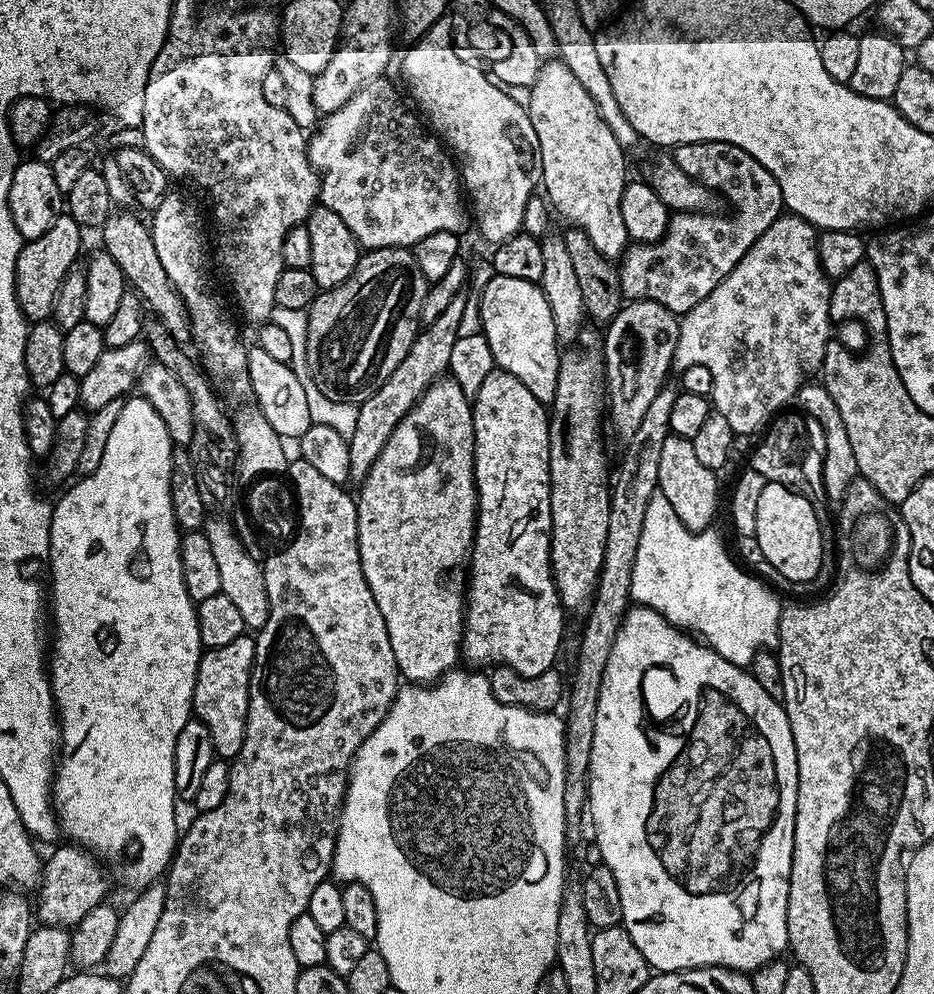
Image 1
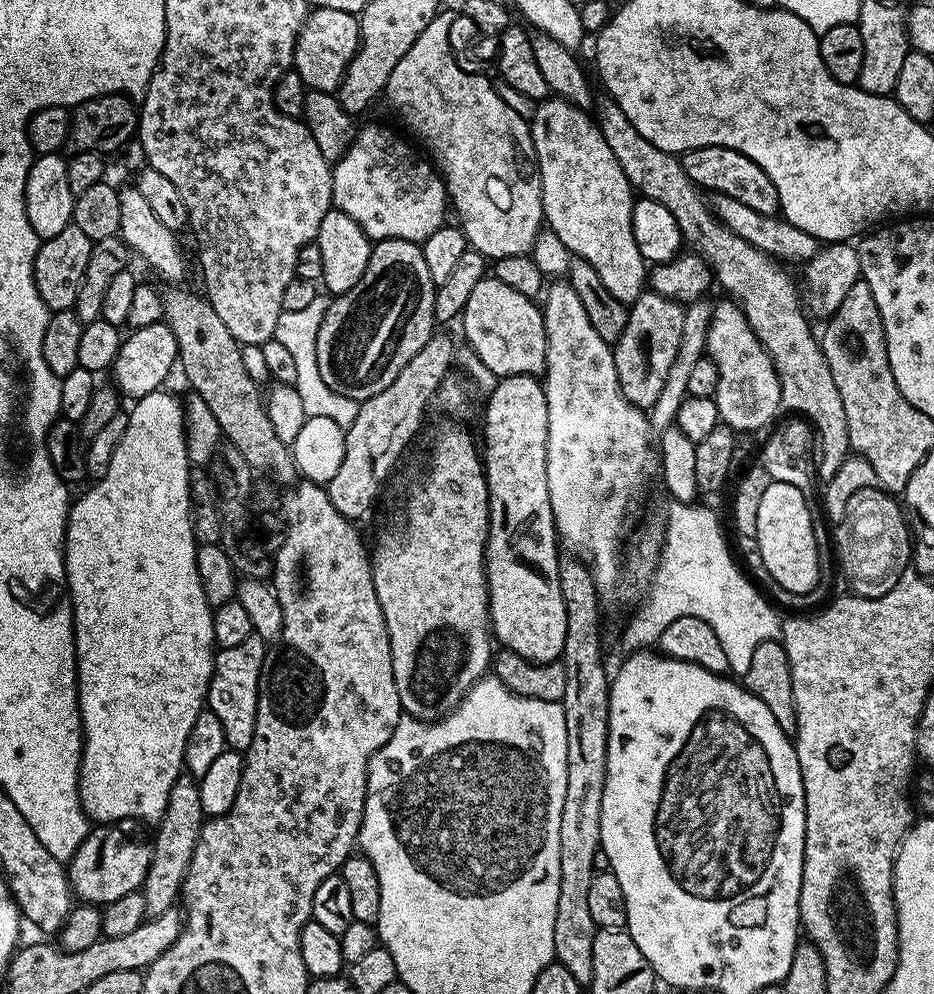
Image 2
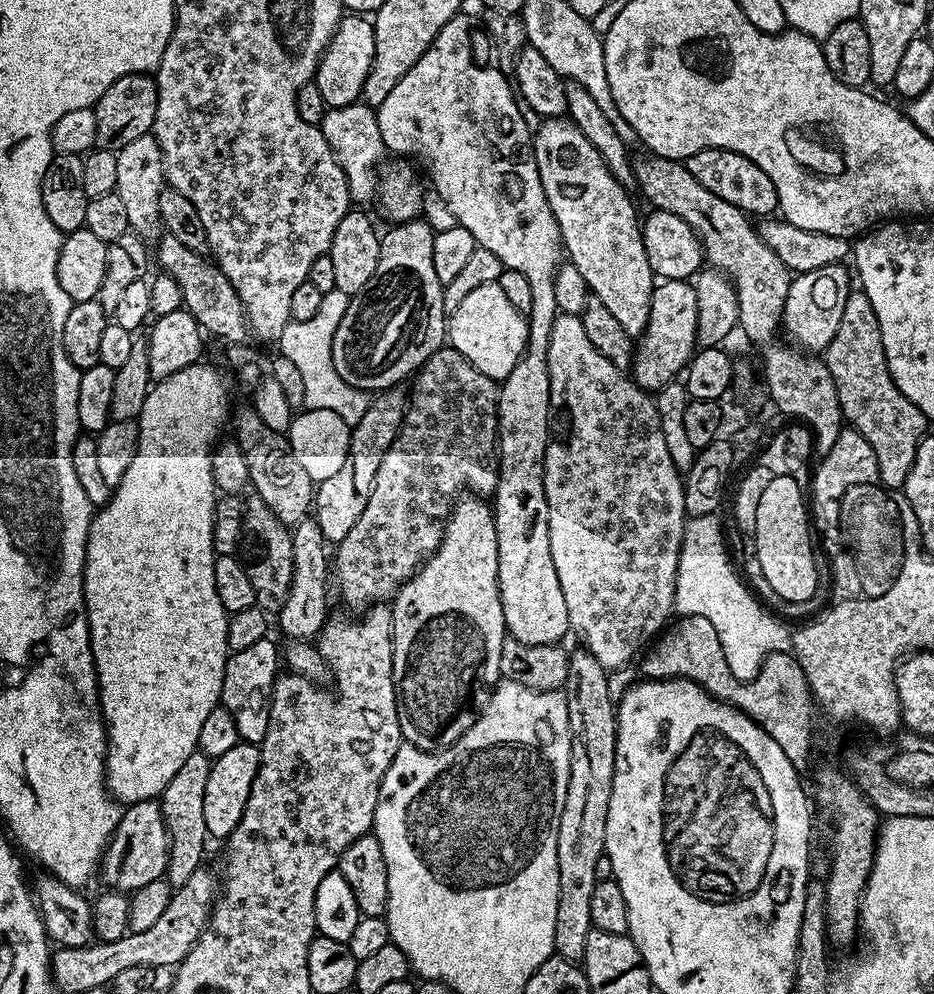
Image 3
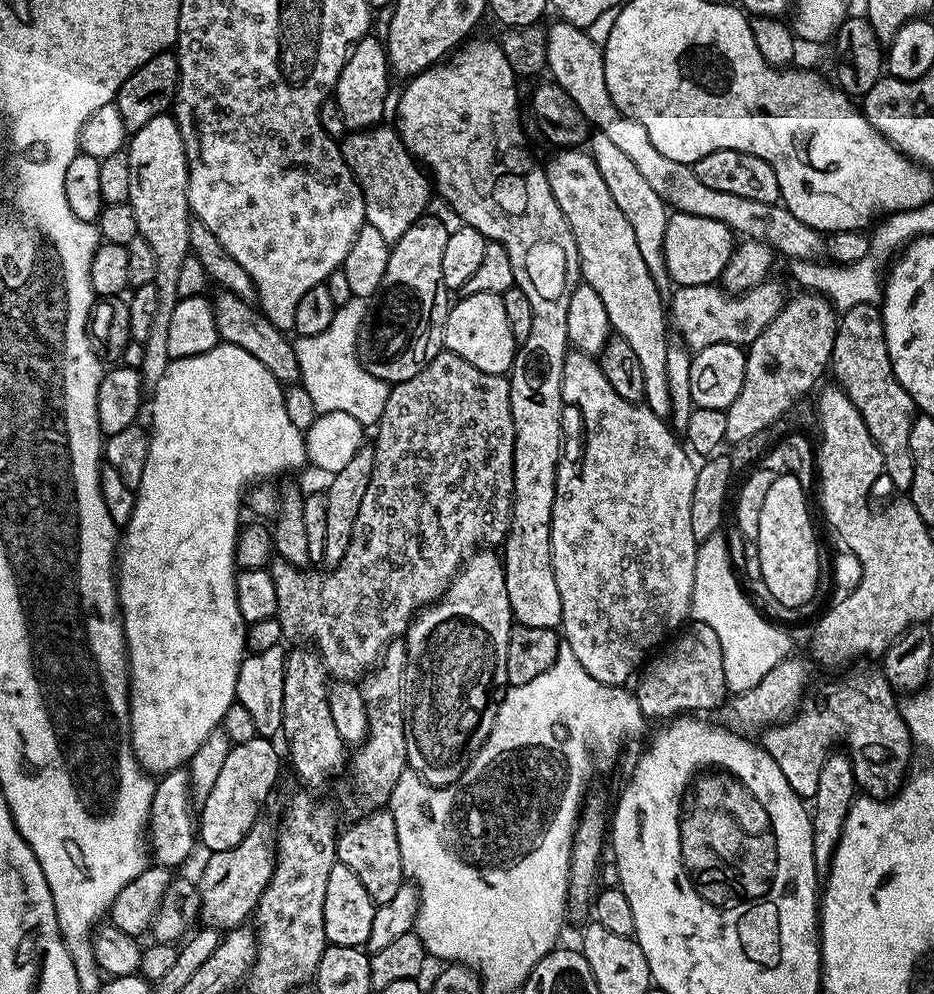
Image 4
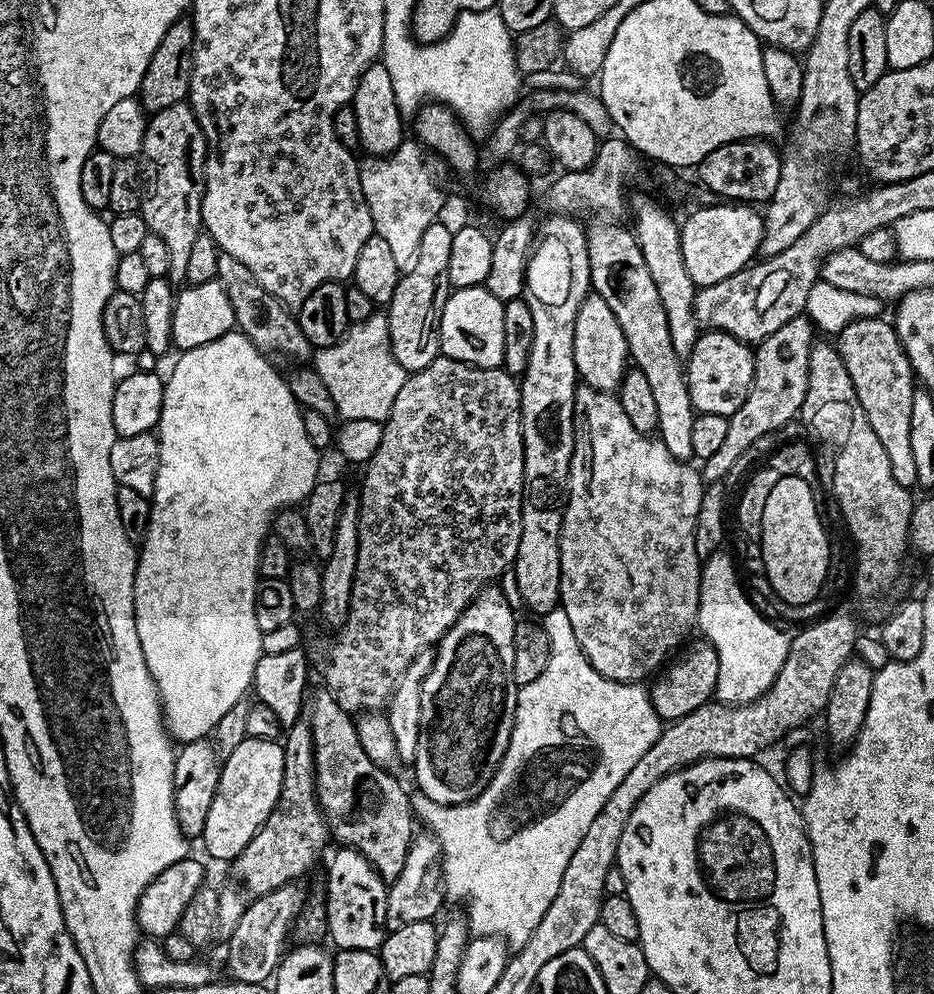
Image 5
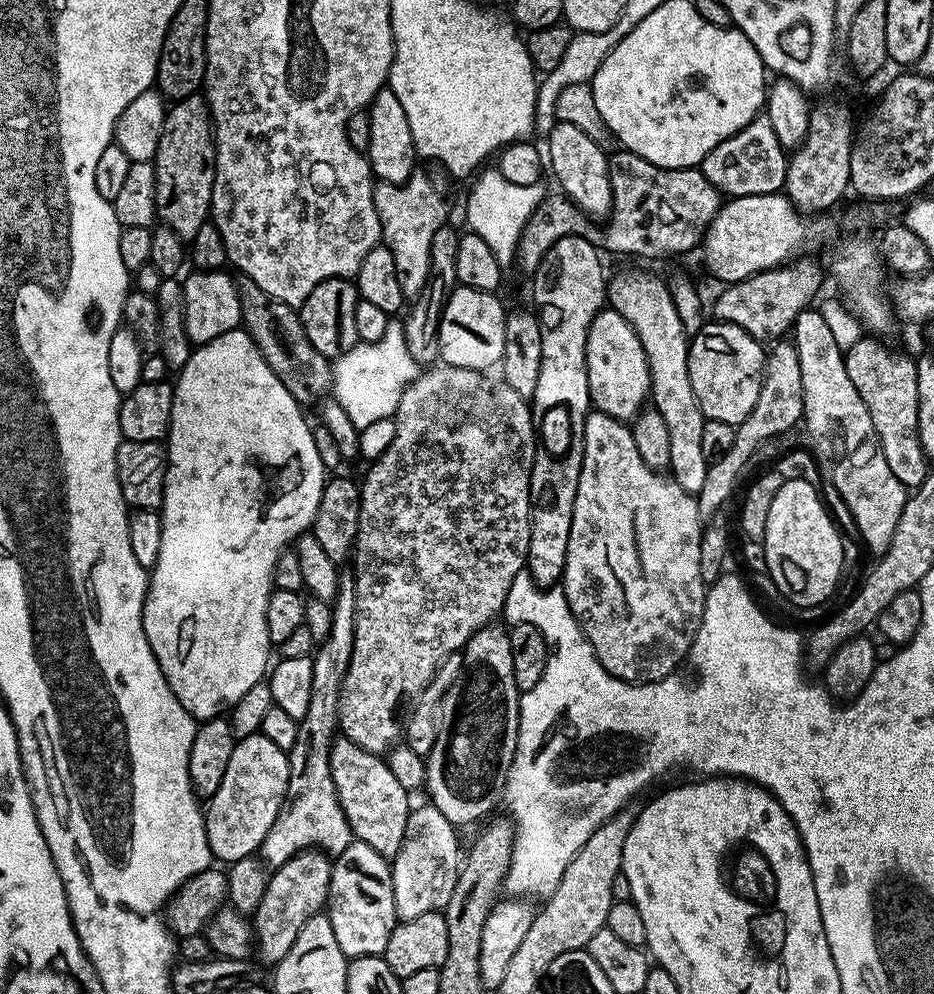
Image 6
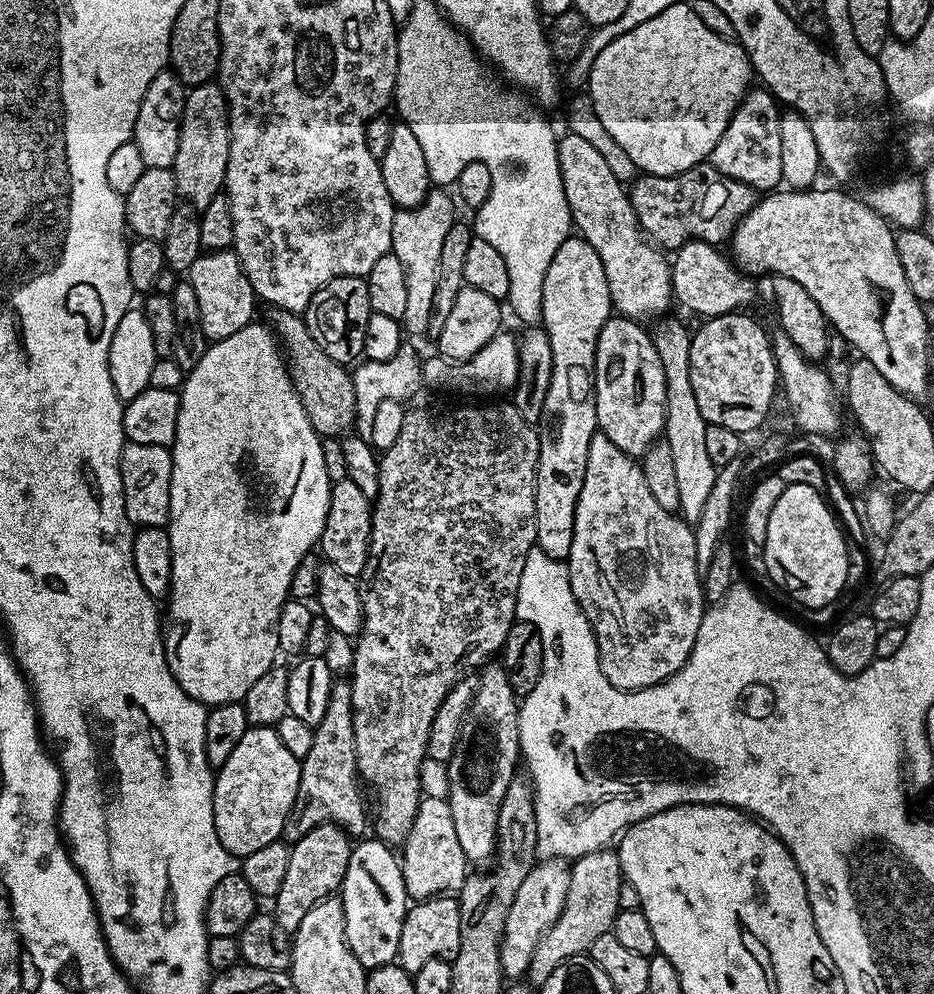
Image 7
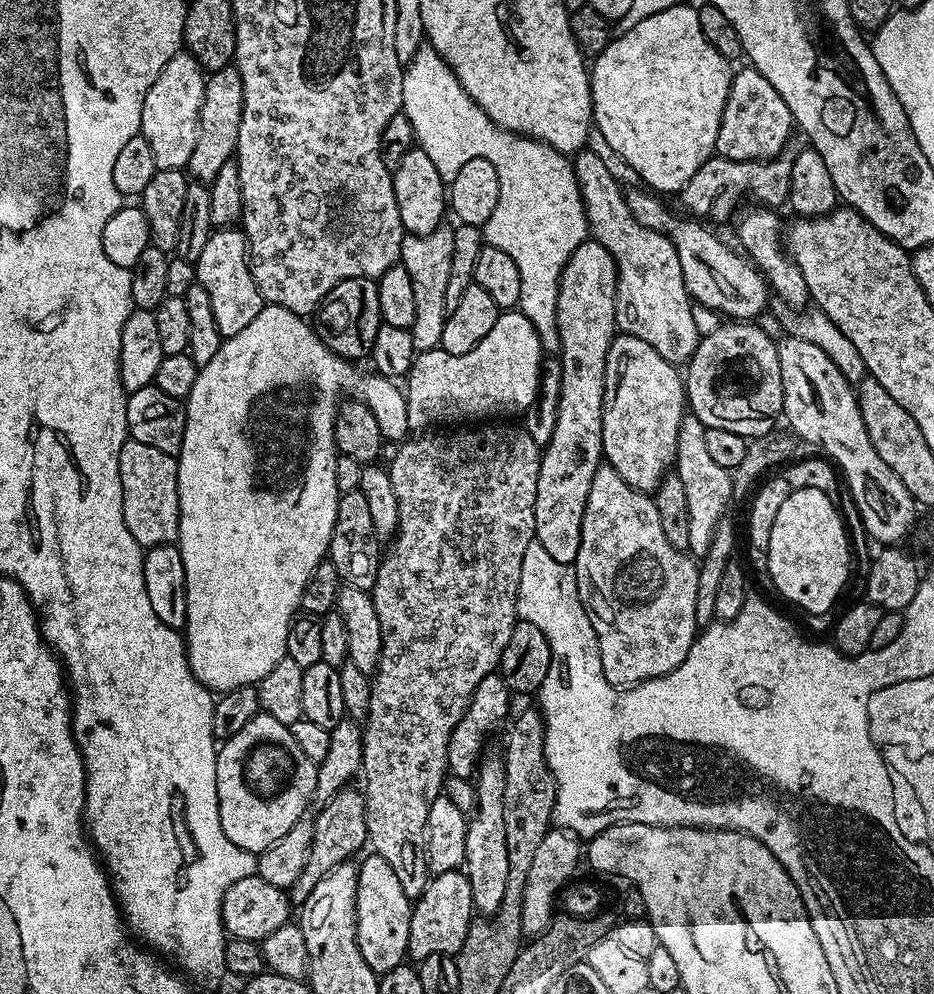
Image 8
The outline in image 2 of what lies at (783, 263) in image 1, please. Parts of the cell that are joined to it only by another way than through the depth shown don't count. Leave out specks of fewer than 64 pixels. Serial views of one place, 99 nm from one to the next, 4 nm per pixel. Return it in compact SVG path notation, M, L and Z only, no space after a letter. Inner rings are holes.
M724 298L721 304L713 307L706 356L718 366L718 390L714 399L721 421L740 434L752 432L755 428L767 429L777 419L776 411L782 408L780 379L768 352L746 322L740 305L731 298Z

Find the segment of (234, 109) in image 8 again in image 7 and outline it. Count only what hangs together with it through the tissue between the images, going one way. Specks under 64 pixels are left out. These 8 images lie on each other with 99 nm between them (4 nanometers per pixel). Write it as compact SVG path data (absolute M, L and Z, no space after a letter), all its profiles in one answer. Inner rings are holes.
M216 82L189 87L184 97L184 117L180 123L178 154L174 154L171 166L177 197L197 210L210 206L212 199L221 195L229 154L228 103L224 91Z

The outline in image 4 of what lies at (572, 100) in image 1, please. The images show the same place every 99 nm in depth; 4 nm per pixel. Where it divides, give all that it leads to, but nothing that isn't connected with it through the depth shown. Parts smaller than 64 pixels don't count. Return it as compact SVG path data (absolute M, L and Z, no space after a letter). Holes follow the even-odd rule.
M575 147L553 151L556 153L549 158L548 164L546 160L543 165L544 173L550 182L554 202L558 202L572 231L572 237L576 243L574 252L580 258L579 275L583 283L591 286L597 292L598 298L602 298L602 306L606 306L612 332L621 336L626 342L630 342L638 362L642 362L642 375L646 385L643 403L647 404L650 410L654 410L654 414L665 418L671 417L670 386L666 386L666 350L670 337L668 337L669 329L666 327L666 304L663 299L660 301L661 289L657 288L654 278L650 278L650 270L646 270L646 262L642 262L642 254L638 251L638 241L634 239L634 230L630 222L626 222L622 210L618 210L618 205L614 203L610 190L606 190L606 182L602 182L602 174L598 166L587 151L580 151L584 150Z

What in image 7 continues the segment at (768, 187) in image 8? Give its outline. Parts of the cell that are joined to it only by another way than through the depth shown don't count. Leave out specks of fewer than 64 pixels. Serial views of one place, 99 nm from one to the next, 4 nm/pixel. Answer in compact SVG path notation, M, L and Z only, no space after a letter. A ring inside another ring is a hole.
M710 162L695 164L690 170L673 176L637 175L630 184L630 195L634 214L640 223L640 229L653 244L664 250L677 250L688 240L701 240L715 246L723 245L731 237L732 231L739 226L743 218L753 206L758 196L753 188L742 182L734 182L734 178L726 178L714 170Z

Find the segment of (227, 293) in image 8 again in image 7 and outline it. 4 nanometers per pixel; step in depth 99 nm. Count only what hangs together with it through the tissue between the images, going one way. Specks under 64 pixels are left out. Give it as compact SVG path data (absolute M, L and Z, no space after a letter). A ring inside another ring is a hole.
M235 251L201 254L198 262L190 266L186 279L190 286L194 286L194 295L198 298L198 314L202 314L202 330L210 342L230 338L230 334L238 334L238 330L253 323L255 316L252 315L256 312L258 297Z

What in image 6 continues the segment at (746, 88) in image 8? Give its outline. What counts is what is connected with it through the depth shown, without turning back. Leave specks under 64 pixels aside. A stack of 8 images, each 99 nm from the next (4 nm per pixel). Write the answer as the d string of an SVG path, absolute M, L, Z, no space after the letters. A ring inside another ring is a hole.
M761 114L755 116L742 130L738 130L738 134L718 142L718 146L714 146L710 154L706 154L698 167L725 197L770 194L783 189L788 156L786 149L778 142L778 137L774 135L767 115Z

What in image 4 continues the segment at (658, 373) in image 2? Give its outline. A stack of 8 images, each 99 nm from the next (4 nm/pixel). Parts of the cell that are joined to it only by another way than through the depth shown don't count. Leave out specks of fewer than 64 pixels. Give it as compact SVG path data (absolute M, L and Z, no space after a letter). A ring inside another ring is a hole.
M769 278L735 296L716 284L679 286L666 304L666 316L671 327L680 332L704 332L704 344L739 344L747 346L774 322L786 303L784 288L775 278Z

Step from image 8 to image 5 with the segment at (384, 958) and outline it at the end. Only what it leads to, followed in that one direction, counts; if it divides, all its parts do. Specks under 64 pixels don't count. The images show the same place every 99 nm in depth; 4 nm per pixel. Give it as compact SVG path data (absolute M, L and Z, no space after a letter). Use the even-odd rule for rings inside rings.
M353 848L335 849L328 864L328 900L326 899L326 932L332 935L337 949L379 949L386 935L384 911L388 901L389 885Z

